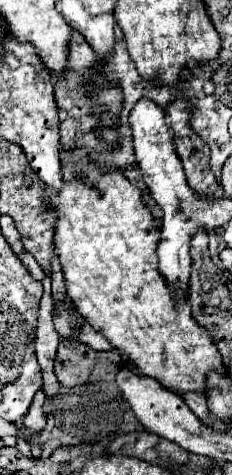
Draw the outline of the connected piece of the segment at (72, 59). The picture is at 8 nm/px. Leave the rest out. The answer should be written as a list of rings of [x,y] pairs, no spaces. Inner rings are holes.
[[[72,32],[72,40],[70,40],[70,50],[68,50],[68,66],[72,70],[88,70],[94,64],[94,50],[88,46],[88,42],[84,40],[84,36],[80,32]]]

